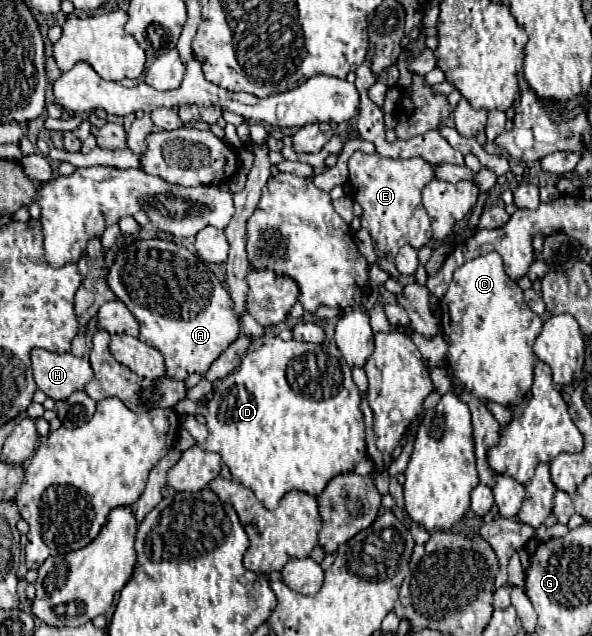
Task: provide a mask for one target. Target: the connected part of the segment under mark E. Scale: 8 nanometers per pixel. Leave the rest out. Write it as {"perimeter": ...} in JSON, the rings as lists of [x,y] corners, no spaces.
{"perimeter":[[[355,151],[349,159],[349,183],[353,187],[353,199],[363,207],[361,225],[371,233],[377,249],[387,257],[393,257],[401,245],[409,243],[413,249],[421,249],[431,241],[431,221],[421,203],[423,187],[435,179],[435,167],[421,157],[413,159],[389,159],[379,153],[367,155]]]}

